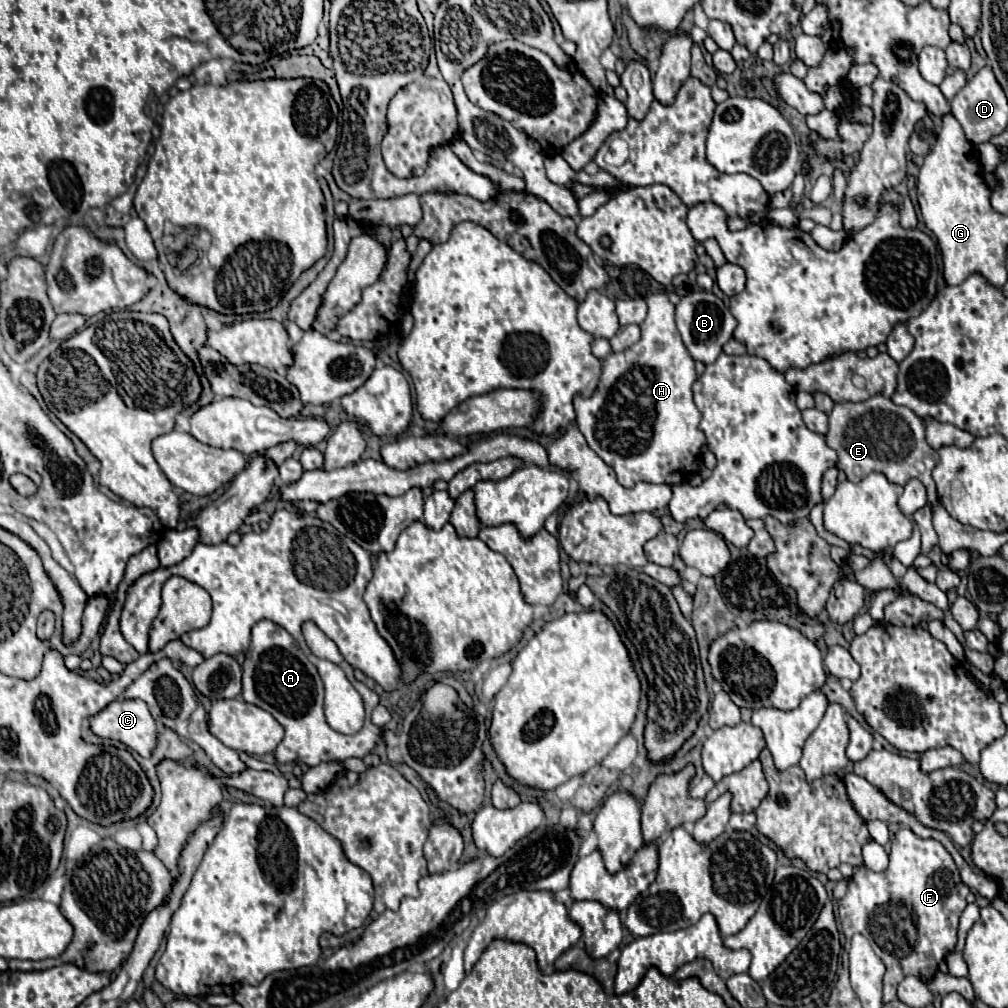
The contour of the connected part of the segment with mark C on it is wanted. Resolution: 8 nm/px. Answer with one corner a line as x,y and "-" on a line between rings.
116,699
90,717
90,729
98,737
116,739
150,757
156,745
156,725
148,705
140,699

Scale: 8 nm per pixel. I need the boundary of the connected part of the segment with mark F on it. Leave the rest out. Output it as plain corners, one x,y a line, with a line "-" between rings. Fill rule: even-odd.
902,827
892,839
888,869
874,873
862,865
854,871
848,893
840,901
838,917
846,939
862,933
886,963
884,1001
892,1001
896,985
908,975
926,983
934,977
938,963
958,941
960,915
966,909
964,897
968,893
970,889
962,885
954,859
942,843
920,839
908,827

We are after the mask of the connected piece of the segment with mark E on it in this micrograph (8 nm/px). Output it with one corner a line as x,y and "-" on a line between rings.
874,395
858,403
834,403
828,419
830,429
826,433
826,443
838,453
838,469
844,469
850,481
860,481
874,471
884,473
898,485
906,485
916,477
928,489
928,503
940,503
936,485
930,477
930,471
938,463
938,453
926,443
924,421
914,411
896,405
890,397

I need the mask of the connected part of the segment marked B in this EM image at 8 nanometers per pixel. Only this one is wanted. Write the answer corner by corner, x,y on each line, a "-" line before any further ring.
694,291
694,293
684,295
680,299
680,303
676,305
676,325
678,325
678,331
682,335
686,349
690,351
690,355
696,361
702,361
706,365
714,363
718,359
724,343
728,339
732,339
732,333
736,329
736,321
734,321
734,315
730,313
730,309
722,303
722,299
718,299
710,291

